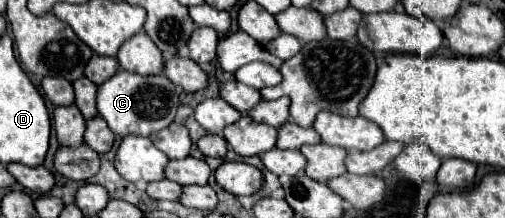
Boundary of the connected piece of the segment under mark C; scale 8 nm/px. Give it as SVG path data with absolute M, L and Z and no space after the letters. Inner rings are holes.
M119 69L97 91L97 111L107 121L109 129L119 137L129 137L129 135L149 137L153 131L169 127L173 123L177 107L179 107L179 97L175 85L163 73L153 77L143 77Z

